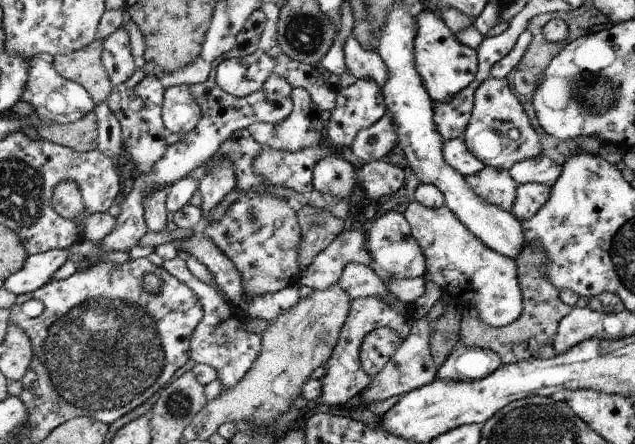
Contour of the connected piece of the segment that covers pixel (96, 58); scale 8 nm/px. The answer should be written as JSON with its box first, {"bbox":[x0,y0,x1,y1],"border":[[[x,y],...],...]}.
{"bbox":[54,38,111,105],"border":[[[96,38],[90,45],[69,55],[54,58],[55,69],[65,79],[80,83],[90,93],[96,105],[111,96],[110,75],[103,65],[103,40]]]}

